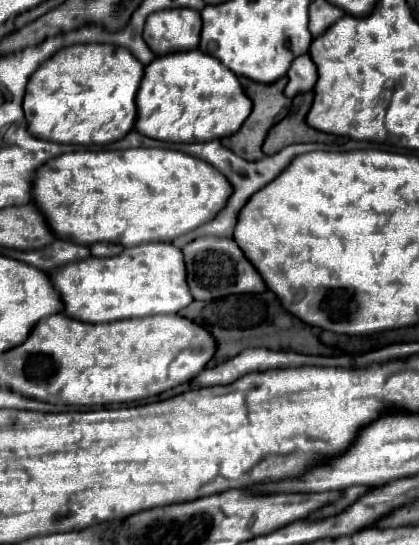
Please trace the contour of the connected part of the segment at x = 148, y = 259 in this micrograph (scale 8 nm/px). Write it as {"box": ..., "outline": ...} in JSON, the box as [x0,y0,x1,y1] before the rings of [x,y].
{"box":[51,243,193,323],"outline":[[[143,243],[115,257],[87,257],[51,273],[65,303],[63,313],[85,323],[111,323],[119,319],[179,313],[193,303],[187,289],[183,251],[171,243]]]}

